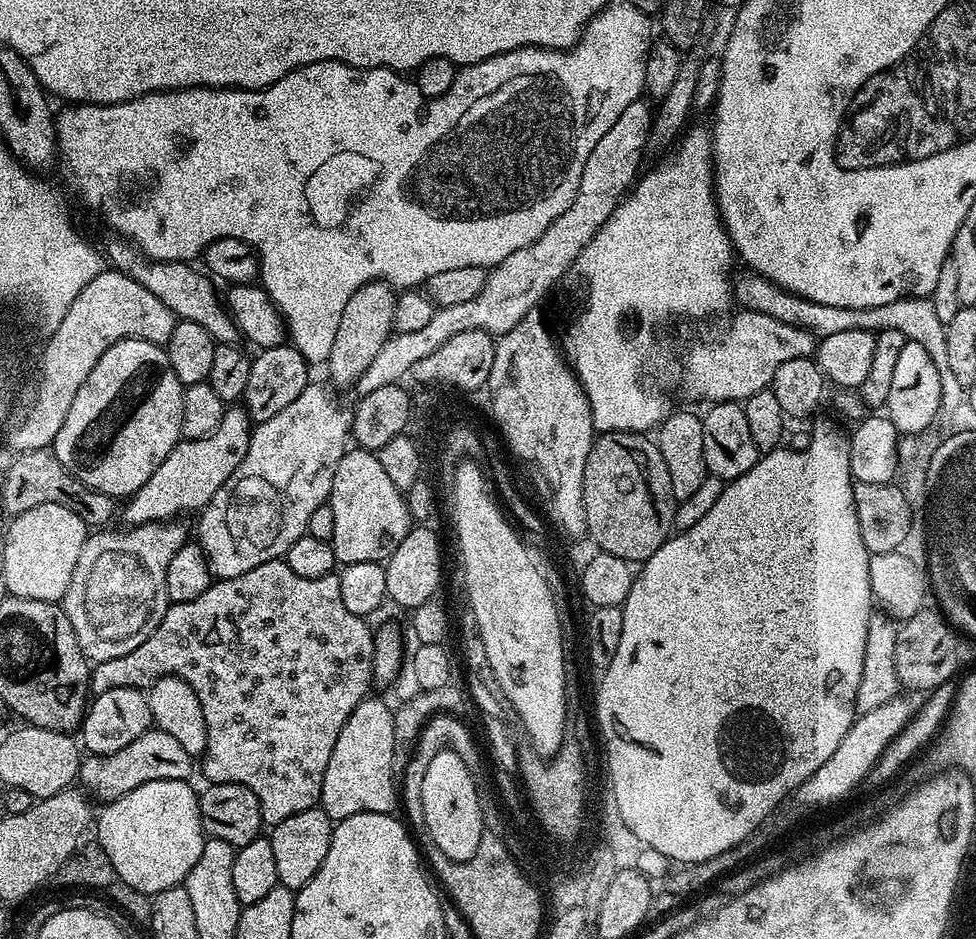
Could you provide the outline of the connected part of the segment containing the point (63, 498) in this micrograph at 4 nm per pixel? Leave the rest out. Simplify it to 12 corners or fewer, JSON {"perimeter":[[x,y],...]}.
{"perimeter":[[52,448],[24,453],[12,517],[34,506],[108,526],[118,500],[87,488]]}

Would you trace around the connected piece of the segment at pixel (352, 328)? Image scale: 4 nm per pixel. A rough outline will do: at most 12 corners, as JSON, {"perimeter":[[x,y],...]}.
{"perimeter":[[397,289],[350,294],[326,361],[337,389],[355,385],[393,335]]}

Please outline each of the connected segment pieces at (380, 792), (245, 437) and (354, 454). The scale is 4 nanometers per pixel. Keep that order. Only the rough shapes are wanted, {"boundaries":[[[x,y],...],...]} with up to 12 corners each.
{"boundaries":[[[393,709],[346,718],[319,807],[333,822],[393,811]],[[228,406],[181,439],[122,508],[135,526],[199,513],[246,458],[253,427]],[[349,447],[330,503],[337,565],[387,561],[405,493],[375,451]]]}

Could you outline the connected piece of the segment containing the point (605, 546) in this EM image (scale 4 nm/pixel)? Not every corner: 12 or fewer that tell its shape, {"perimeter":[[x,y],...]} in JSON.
{"perimeter":[[601,432],[586,458],[587,535],[627,562],[673,535],[655,439]]}

